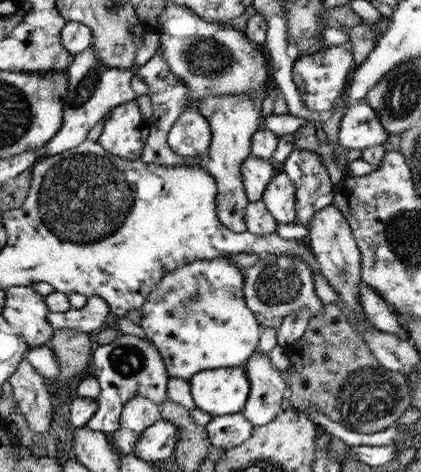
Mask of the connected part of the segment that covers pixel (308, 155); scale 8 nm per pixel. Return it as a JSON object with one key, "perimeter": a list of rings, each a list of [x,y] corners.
{"perimeter":[[[294,148],[278,166],[295,184],[297,223],[310,223],[317,211],[333,204],[336,187],[331,184],[320,157],[316,152]]]}

